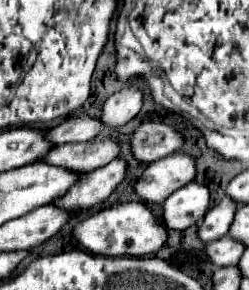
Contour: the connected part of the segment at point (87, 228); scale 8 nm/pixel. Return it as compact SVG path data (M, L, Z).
M122 202L112 208L102 208L92 216L78 222L72 230L72 238L88 252L98 256L146 256L162 248L168 230L156 220L144 202Z

